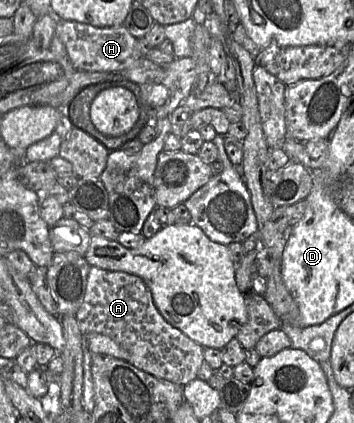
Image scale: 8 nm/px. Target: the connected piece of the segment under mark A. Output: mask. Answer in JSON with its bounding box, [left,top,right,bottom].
[75,266,204,386]

